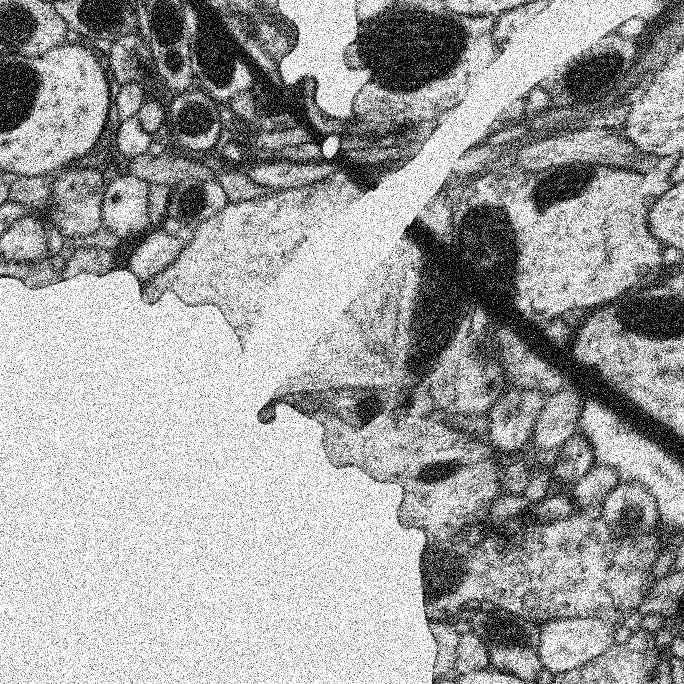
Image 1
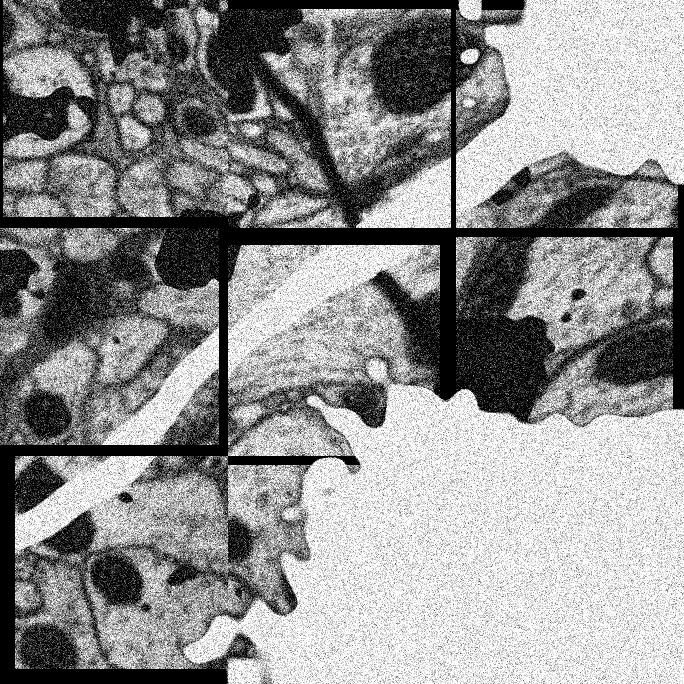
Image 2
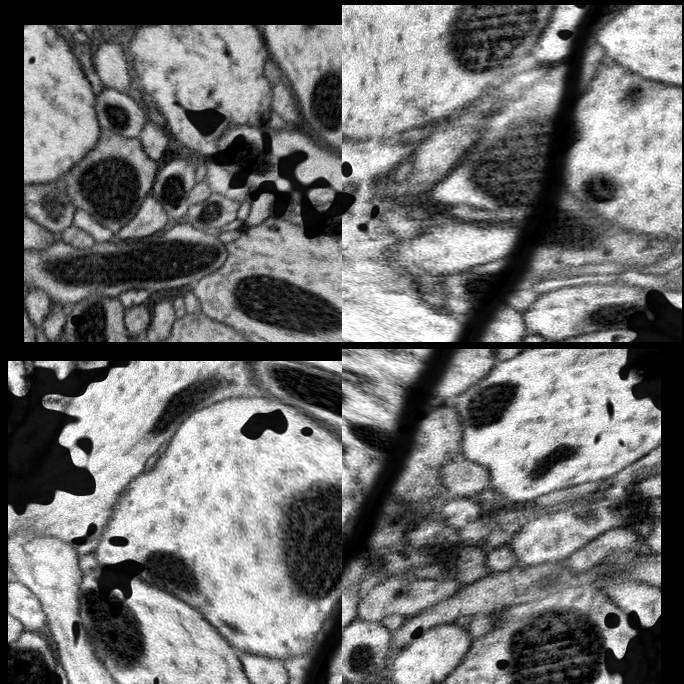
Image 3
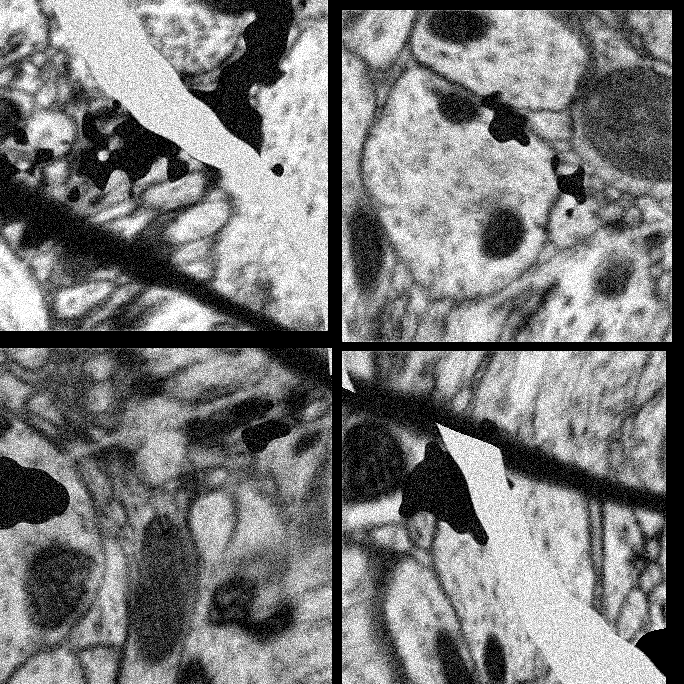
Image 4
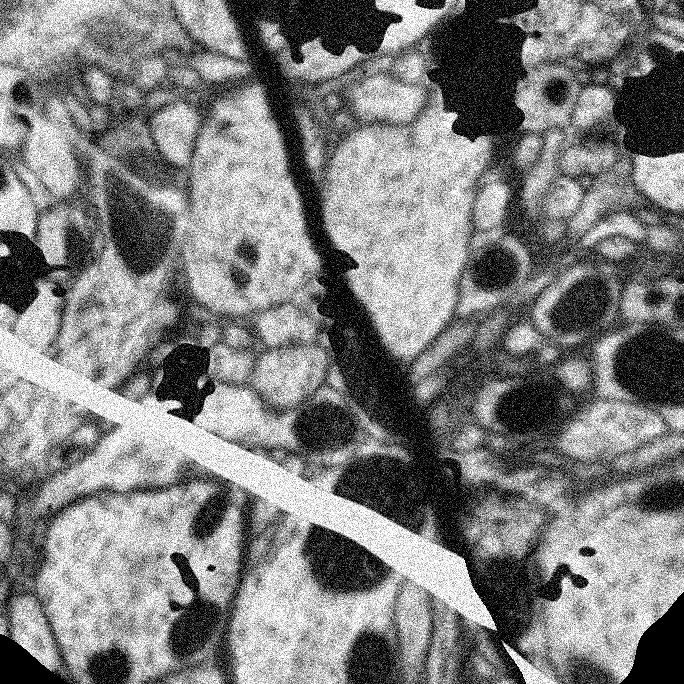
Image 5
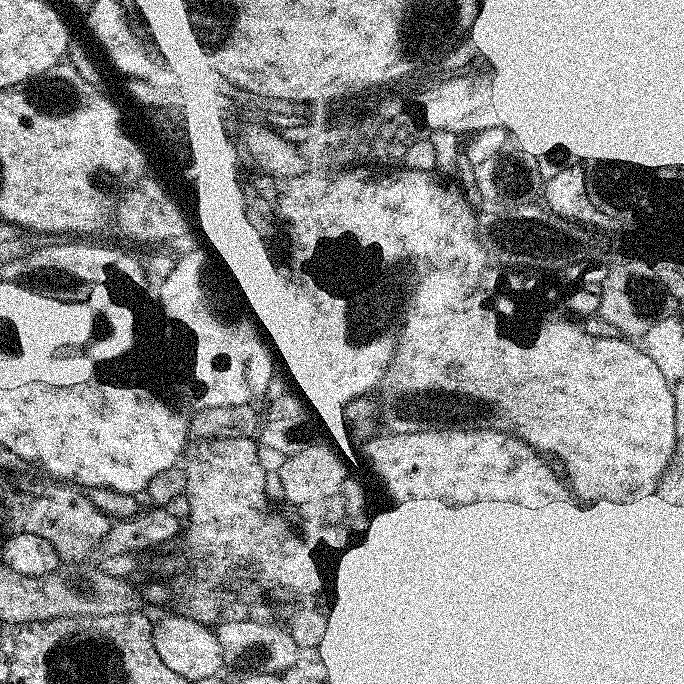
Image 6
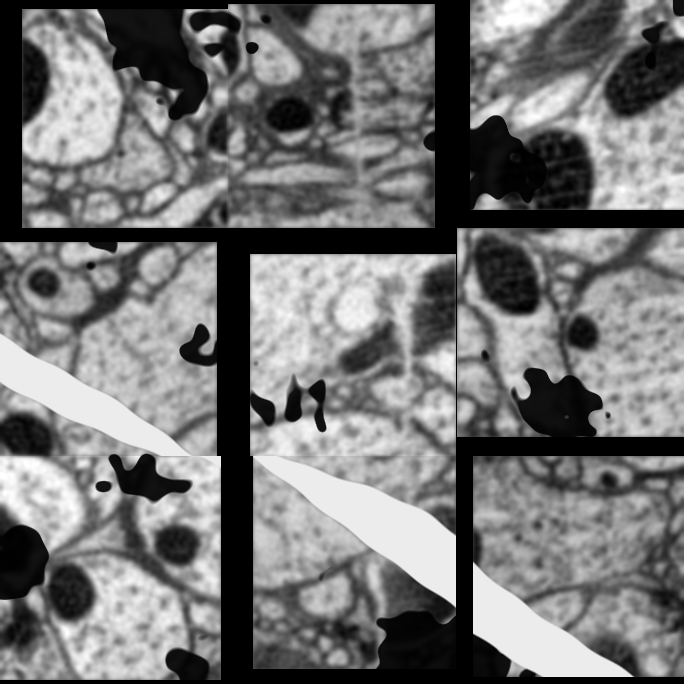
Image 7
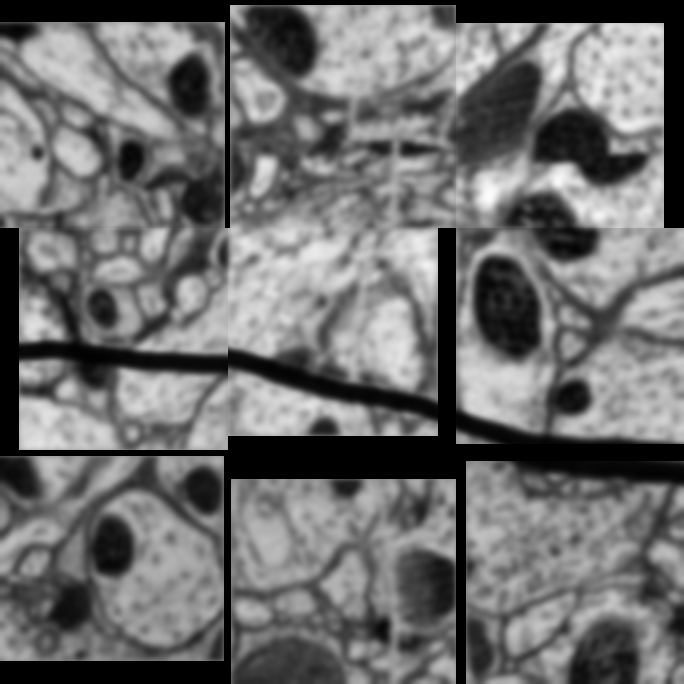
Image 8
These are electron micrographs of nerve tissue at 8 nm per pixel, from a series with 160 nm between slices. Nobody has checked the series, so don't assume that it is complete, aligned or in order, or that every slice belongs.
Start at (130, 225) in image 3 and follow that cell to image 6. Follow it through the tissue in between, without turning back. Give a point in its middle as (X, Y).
(565, 194)

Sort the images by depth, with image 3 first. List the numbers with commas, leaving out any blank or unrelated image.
3, 6, 4, 8, 7, 5, 1, 2

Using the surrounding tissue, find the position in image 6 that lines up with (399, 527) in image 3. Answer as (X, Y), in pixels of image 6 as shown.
(236, 536)

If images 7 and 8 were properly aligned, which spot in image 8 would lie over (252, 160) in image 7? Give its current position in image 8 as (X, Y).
(279, 202)

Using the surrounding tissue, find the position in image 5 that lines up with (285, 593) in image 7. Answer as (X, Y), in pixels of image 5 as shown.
(199, 112)

